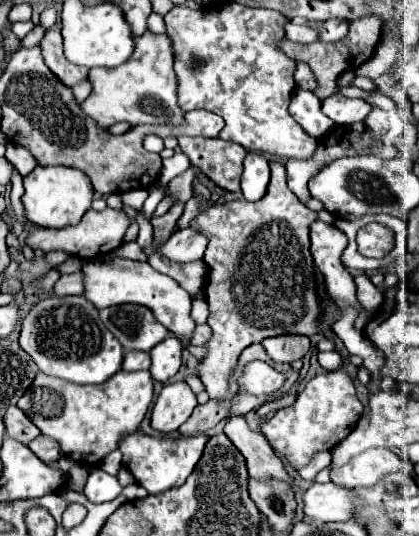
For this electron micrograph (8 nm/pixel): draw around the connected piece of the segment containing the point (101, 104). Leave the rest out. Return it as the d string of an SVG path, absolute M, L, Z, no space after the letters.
M147 30L143 36L135 36L135 50L123 66L89 70L87 80L91 82L93 90L89 98L81 104L81 110L89 118L93 118L97 126L105 130L115 122L129 122L131 126L137 126L137 124L177 124L183 120L183 110L177 104L177 78L173 72L171 40L165 34L153 34Z

